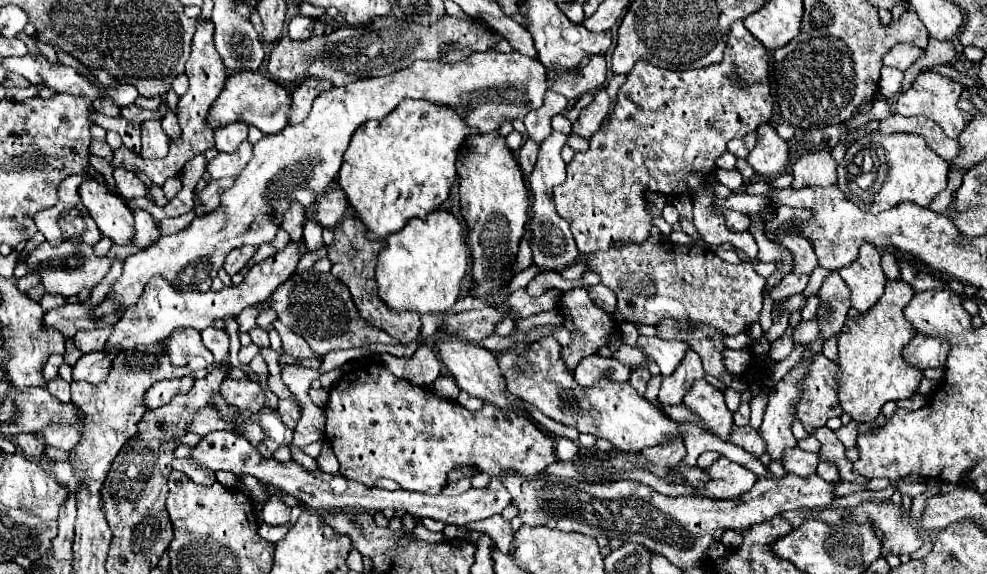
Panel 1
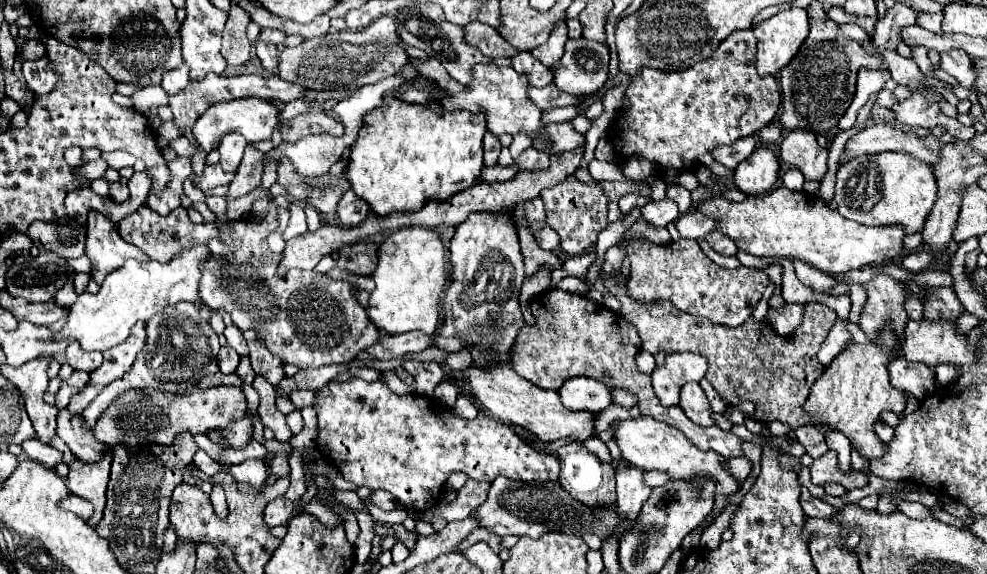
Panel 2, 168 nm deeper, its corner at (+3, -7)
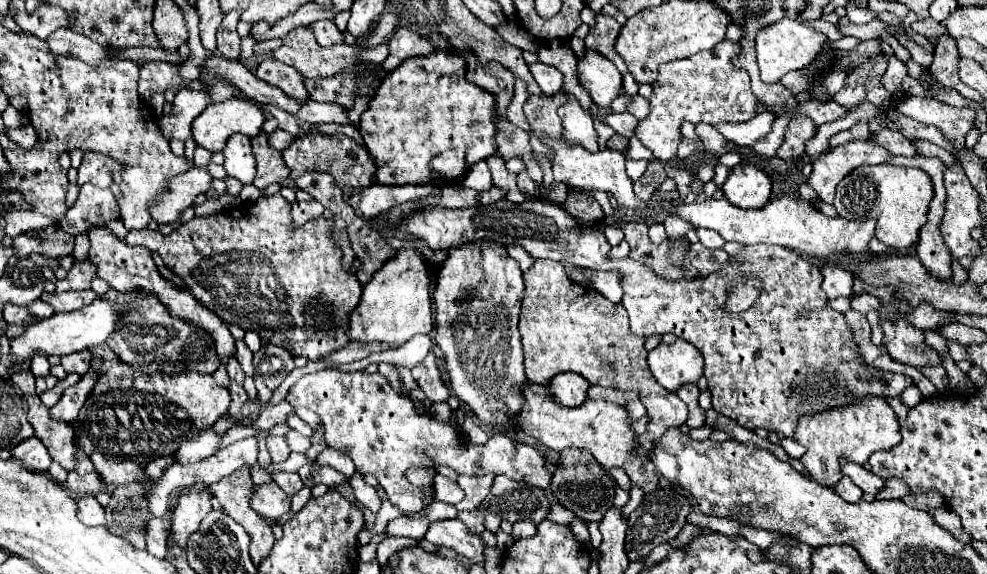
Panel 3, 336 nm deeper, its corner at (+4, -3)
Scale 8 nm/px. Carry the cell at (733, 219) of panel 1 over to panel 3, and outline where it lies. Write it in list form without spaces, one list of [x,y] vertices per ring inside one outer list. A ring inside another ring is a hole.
[[[700,228],[700,230],[696,230],[698,232],[698,238],[700,238],[700,242],[706,246],[706,248],[722,248],[726,242],[716,234],[716,232],[712,232],[712,230],[704,230],[704,228]]]

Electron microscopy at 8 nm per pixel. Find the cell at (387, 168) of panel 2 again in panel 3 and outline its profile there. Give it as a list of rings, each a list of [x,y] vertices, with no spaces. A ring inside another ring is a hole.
[[[436,50],[428,56],[416,56],[404,60],[396,70],[384,76],[376,96],[368,104],[368,110],[360,118],[360,134],[374,160],[374,182],[378,184],[434,184],[436,180],[456,180],[470,170],[478,160],[486,160],[496,154],[494,122],[490,92],[464,80],[466,64],[456,54]]]

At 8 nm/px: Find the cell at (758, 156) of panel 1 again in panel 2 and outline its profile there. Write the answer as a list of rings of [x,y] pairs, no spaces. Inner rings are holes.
[[[757,148],[733,172],[733,184],[747,196],[759,196],[773,190],[777,178],[779,178],[779,160],[775,152],[767,148]]]

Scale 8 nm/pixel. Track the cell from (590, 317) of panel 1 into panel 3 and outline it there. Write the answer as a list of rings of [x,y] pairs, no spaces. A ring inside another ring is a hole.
[[[536,260],[534,266],[524,272],[524,298],[522,298],[522,308],[520,308],[520,334],[522,334],[522,346],[524,346],[524,366],[526,366],[526,378],[534,384],[548,384],[550,378],[562,372],[576,372],[582,374],[590,384],[600,384],[600,386],[612,386],[620,390],[636,390],[642,404],[648,410],[648,426],[646,432],[642,434],[646,440],[646,446],[652,448],[652,442],[658,440],[664,430],[672,426],[682,426],[686,424],[686,404],[674,394],[664,390],[652,376],[646,356],[648,352],[644,350],[644,340],[634,336],[626,310],[622,304],[612,304],[606,300],[600,292],[588,290],[580,284],[574,284],[566,274],[564,266],[554,260]]]

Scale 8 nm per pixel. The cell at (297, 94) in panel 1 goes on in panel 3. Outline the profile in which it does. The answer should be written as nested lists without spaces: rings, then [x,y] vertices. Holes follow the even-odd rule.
[[[338,134],[338,142],[330,142],[330,136],[312,136],[312,148],[310,150],[298,150],[296,144],[300,140],[294,140],[288,148],[282,150],[282,158],[290,170],[286,184],[290,188],[296,188],[296,180],[306,174],[306,172],[328,172],[336,184],[342,188],[342,198],[348,206],[356,208],[358,206],[358,196],[360,196],[360,188],[370,186],[372,184],[372,174],[374,174],[374,164],[372,158],[368,158],[368,150],[360,144],[356,144],[352,138],[348,138],[346,134]]]

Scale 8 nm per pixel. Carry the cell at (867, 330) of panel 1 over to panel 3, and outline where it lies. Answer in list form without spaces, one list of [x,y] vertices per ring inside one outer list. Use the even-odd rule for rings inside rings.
[[[862,398],[850,406],[838,406],[834,410],[824,410],[824,414],[804,414],[798,420],[794,440],[806,446],[806,454],[800,458],[808,474],[812,474],[820,484],[834,486],[842,474],[838,458],[842,454],[856,464],[866,464],[868,458],[878,450],[890,450],[900,442],[898,418],[888,404],[888,398]]]

